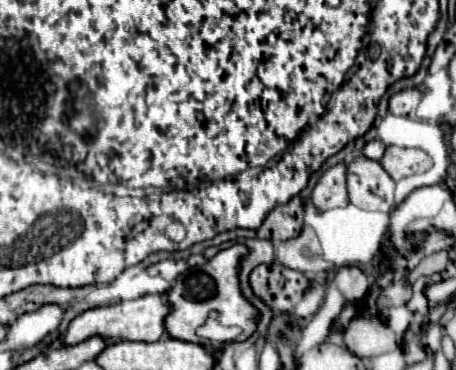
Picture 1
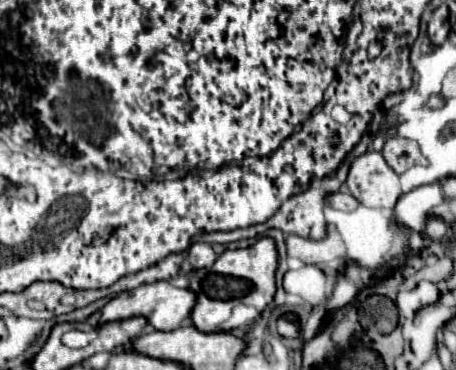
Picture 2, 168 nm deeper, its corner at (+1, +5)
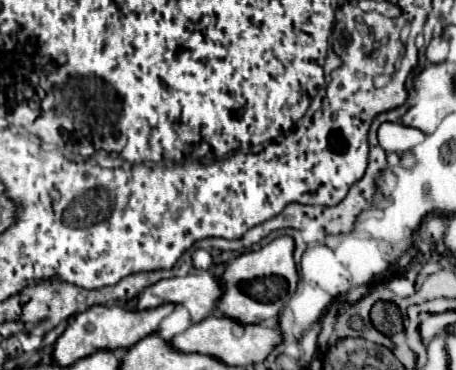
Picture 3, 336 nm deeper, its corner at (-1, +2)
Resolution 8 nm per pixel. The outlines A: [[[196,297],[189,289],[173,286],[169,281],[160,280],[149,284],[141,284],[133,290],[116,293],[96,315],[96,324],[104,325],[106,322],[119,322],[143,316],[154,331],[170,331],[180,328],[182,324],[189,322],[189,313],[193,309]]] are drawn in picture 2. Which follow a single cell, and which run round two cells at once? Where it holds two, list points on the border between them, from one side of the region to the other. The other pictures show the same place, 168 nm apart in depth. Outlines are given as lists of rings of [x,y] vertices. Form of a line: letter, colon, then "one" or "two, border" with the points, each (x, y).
A: one

